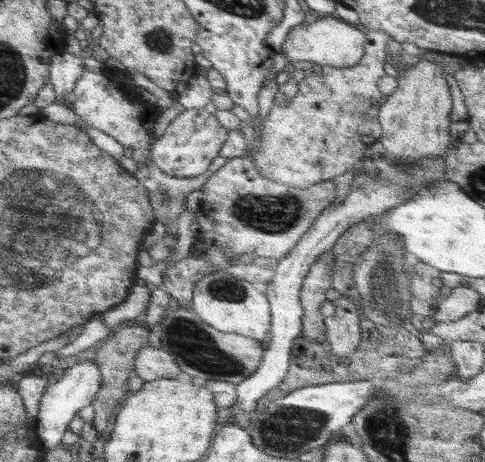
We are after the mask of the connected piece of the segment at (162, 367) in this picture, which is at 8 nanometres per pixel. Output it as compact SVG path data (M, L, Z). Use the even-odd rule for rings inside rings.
M150 344L138 350L133 370L146 382L158 378L176 378L181 372L170 353Z

